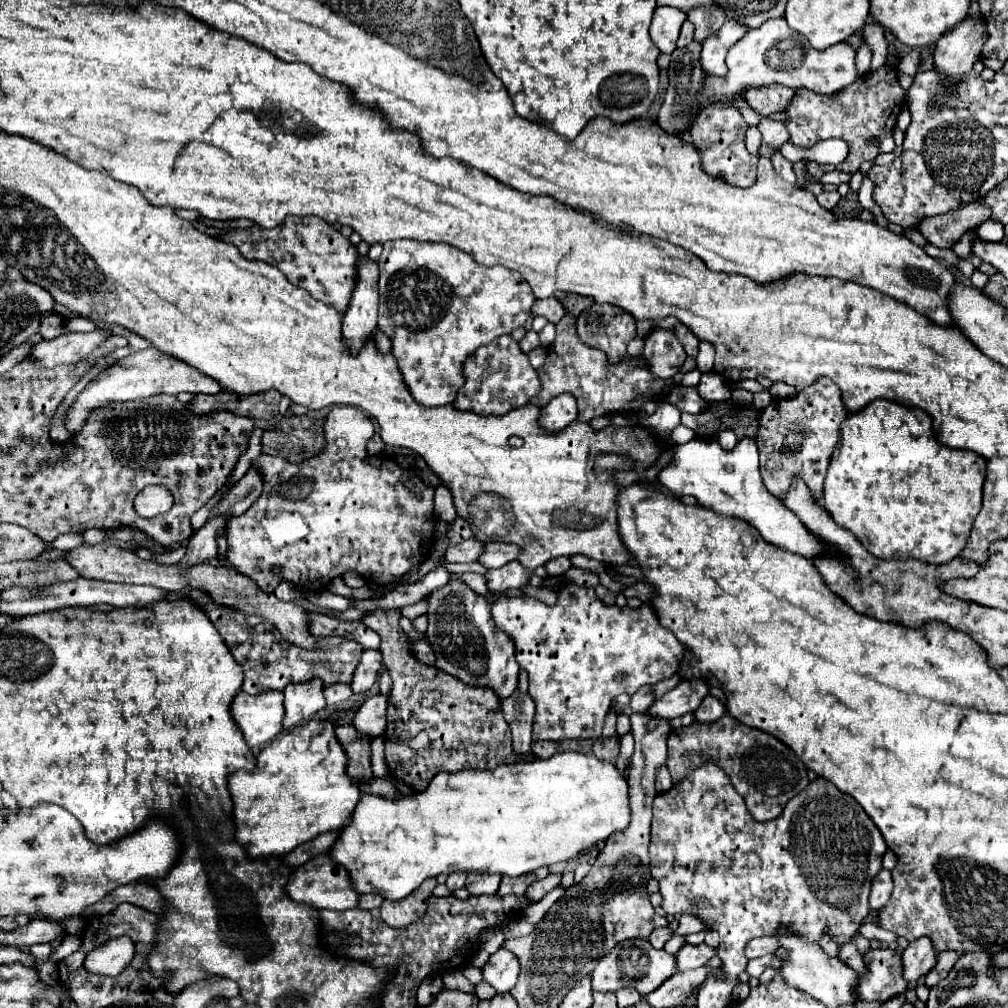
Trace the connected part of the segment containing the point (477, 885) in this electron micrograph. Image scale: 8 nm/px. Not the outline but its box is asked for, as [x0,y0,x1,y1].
[465,877,501,895]

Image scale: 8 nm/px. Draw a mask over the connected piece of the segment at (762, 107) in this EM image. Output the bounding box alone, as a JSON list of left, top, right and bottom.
[745,85,793,115]

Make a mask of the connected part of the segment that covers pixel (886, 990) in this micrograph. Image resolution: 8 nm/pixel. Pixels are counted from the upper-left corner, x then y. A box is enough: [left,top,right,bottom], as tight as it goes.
[855,949,907,1001]

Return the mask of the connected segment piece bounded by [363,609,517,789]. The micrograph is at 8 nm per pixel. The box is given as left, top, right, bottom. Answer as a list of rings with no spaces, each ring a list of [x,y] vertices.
[[[377,609],[363,619],[381,637],[379,651],[393,679],[385,733],[389,773],[409,787],[425,789],[433,773],[439,771],[495,769],[501,763],[515,763],[517,753],[511,745],[511,729],[503,719],[501,701],[493,689],[465,685],[433,665],[419,663],[407,649],[399,617],[397,609]]]

